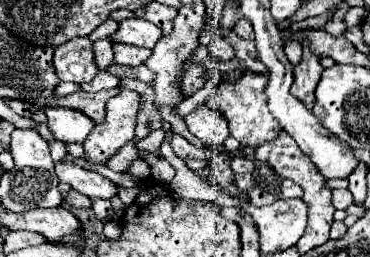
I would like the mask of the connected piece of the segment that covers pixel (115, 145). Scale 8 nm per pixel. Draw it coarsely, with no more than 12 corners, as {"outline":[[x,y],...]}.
{"outline":[[120,89],[84,141],[104,163],[134,137],[140,93]]}

